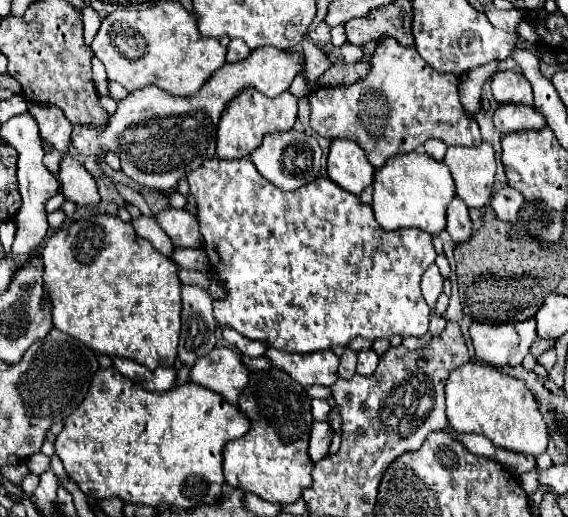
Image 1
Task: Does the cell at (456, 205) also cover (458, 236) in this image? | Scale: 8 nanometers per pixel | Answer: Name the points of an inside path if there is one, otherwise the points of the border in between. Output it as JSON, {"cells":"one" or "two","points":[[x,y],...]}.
{"cells":"one","points":[[454,232]]}

